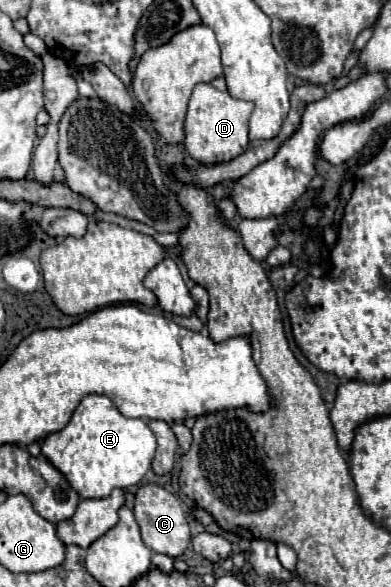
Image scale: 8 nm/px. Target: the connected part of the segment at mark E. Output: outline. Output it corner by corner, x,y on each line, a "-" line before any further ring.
87,395
75,409
65,429
43,439
41,455
47,457
85,499
105,499
113,489
137,485
151,469
157,439
143,419
123,417
105,395

